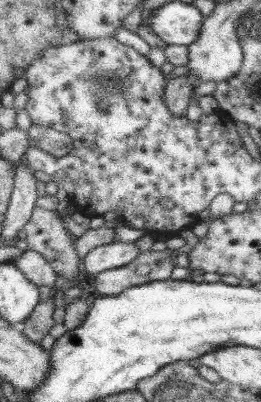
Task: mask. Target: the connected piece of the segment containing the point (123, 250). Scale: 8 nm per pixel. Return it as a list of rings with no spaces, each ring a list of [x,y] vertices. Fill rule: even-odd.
[[[131,242],[103,244],[89,251],[82,259],[82,272],[97,276],[105,270],[117,269],[129,265],[142,251]]]

